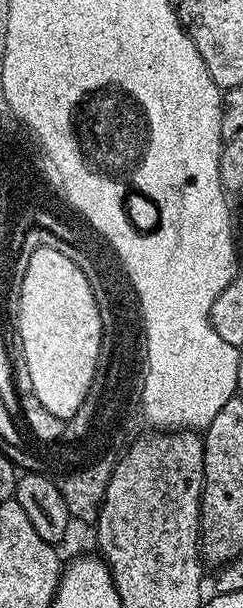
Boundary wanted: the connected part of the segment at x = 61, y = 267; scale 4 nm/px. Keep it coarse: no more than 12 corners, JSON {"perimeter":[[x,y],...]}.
{"perimeter":[[28,252],[18,347],[38,402],[68,422],[103,338],[71,255]]}

